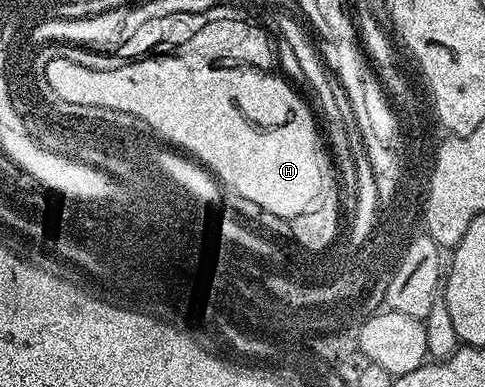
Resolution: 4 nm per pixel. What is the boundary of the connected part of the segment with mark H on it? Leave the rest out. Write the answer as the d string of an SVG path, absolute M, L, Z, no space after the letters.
M167 56L154 57L112 64L108 71L86 68L72 60L52 59L46 66L45 80L49 91L62 101L132 113L165 143L179 148L211 171L225 187L228 185L234 193L244 194L246 201L261 206L276 218L290 220L302 216L302 212L310 212L327 199L324 197L336 186L332 158L320 143L311 108L300 99L296 91L299 89L287 78L276 82L276 78L248 74L248 70L188 70L184 62L172 62Z

